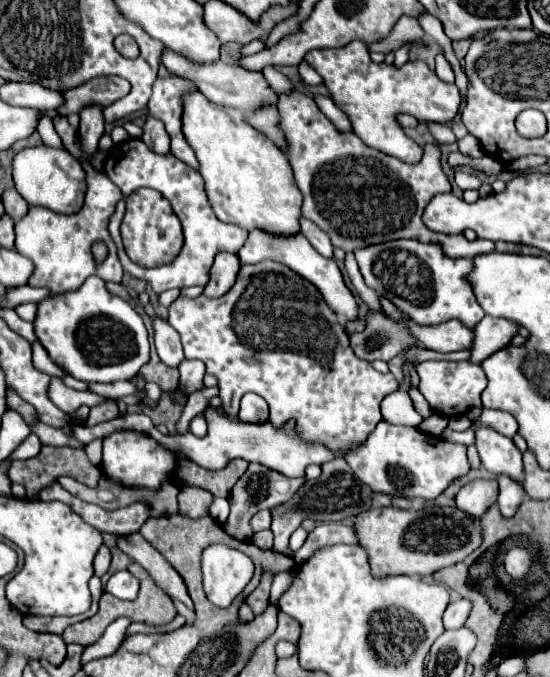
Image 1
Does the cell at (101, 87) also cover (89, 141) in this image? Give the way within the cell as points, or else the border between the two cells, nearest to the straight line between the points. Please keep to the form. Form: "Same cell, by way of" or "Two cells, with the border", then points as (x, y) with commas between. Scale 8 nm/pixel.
Two cells, with the border (78, 114), (81, 111), (83, 111), (83, 109), (86, 106), (99, 104), (100, 106), (105, 107)

